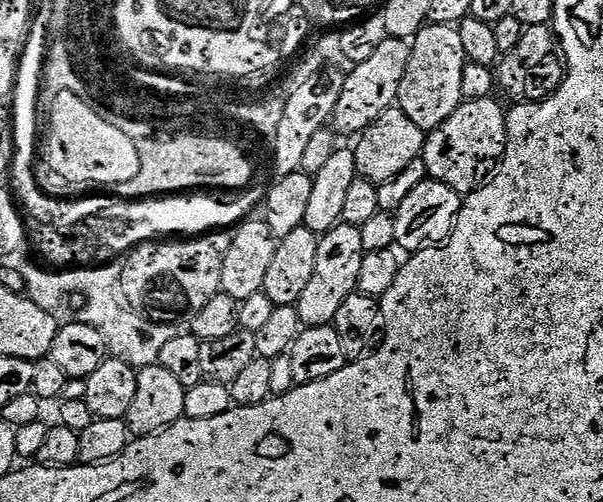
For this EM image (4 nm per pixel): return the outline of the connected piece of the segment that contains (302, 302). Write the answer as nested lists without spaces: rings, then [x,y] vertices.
[[[342,222],[320,237],[314,277],[295,305],[302,325],[314,328],[320,324],[333,324],[336,321],[339,306],[343,306],[345,299],[357,291],[359,270],[363,267],[365,253],[358,225]]]

